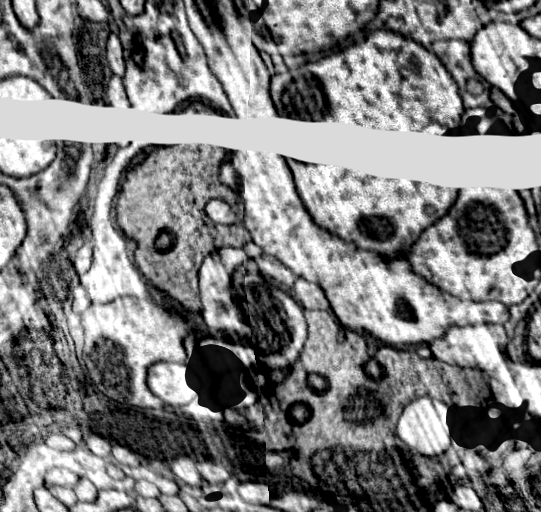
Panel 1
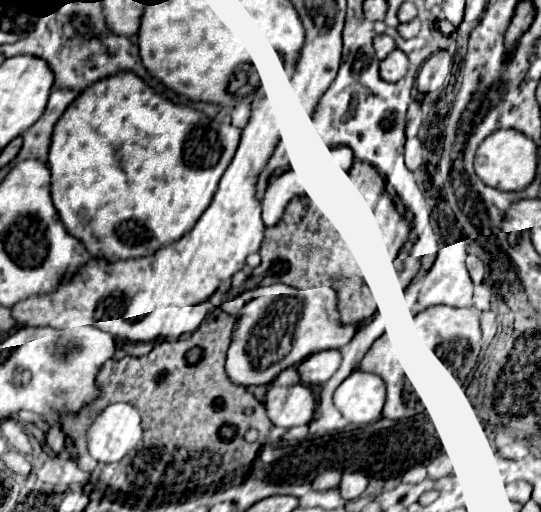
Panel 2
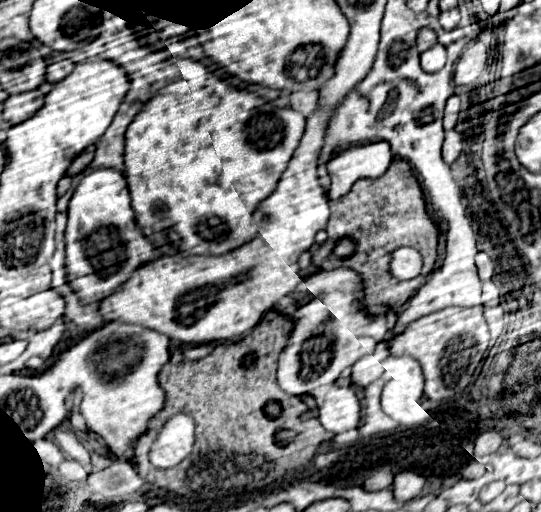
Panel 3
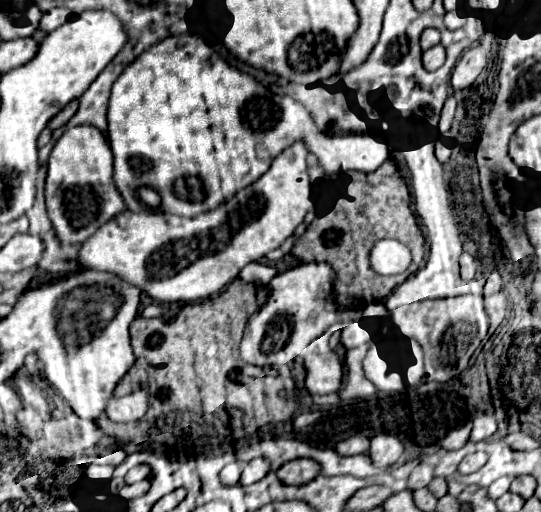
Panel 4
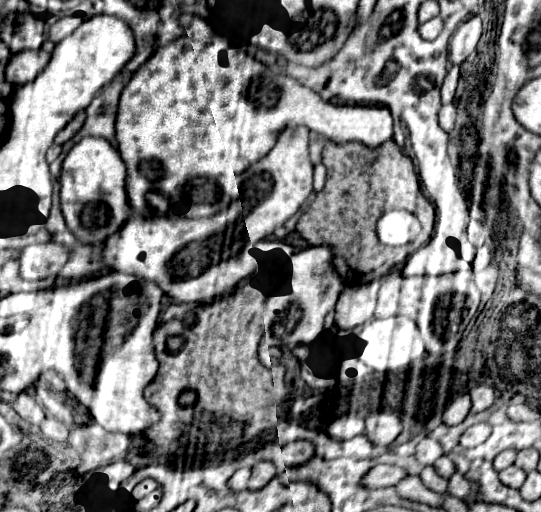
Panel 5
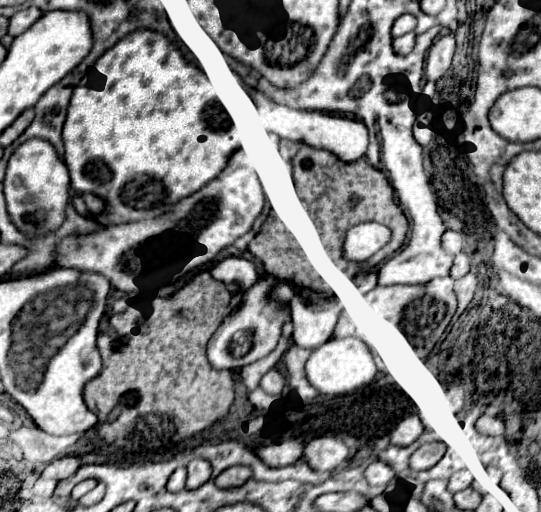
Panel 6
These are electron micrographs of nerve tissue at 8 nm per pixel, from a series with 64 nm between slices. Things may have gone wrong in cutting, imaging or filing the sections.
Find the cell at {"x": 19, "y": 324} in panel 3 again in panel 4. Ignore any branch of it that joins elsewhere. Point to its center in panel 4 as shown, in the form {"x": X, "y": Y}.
{"x": 22, "y": 254}

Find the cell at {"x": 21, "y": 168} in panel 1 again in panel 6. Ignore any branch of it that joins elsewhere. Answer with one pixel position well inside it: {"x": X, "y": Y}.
{"x": 525, "y": 116}

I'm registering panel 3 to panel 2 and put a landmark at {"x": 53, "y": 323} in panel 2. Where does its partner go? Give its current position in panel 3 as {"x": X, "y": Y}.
{"x": 134, "y": 326}

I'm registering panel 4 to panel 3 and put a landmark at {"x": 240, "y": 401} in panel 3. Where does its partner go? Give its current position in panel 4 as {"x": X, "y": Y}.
{"x": 205, "y": 365}

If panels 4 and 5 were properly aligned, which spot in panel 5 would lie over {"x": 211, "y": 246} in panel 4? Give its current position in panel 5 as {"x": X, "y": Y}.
{"x": 228, "y": 248}

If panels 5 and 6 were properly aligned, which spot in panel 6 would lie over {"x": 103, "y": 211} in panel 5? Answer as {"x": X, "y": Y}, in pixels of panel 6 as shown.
{"x": 45, "y": 214}

